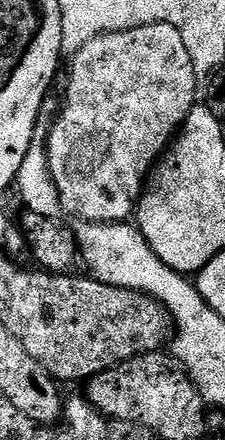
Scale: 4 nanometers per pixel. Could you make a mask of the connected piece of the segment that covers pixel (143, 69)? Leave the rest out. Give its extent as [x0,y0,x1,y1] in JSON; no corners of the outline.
[45,24,197,223]

